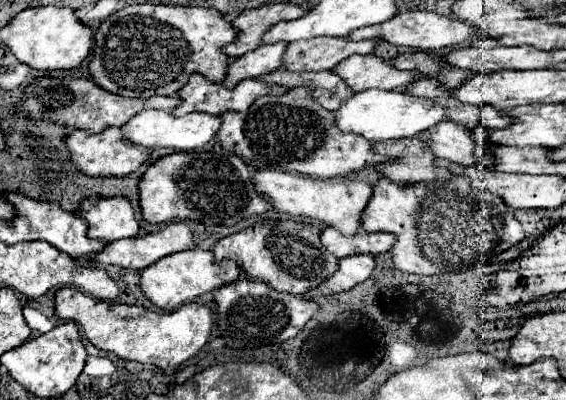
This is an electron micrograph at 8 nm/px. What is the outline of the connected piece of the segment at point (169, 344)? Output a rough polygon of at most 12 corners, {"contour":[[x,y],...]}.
{"contour":[[57,289],[55,315],[97,349],[173,375],[209,341],[211,309],[171,313]]}

